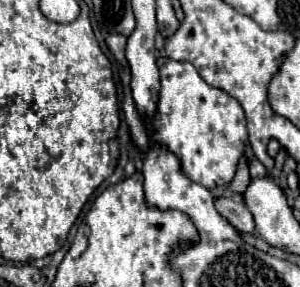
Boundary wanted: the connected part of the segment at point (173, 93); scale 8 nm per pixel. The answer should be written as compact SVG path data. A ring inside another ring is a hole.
M159 57L157 67L161 73L161 99L153 119L153 139L181 159L183 171L193 181L207 189L227 187L247 145L243 107L225 91L207 85L191 63Z

